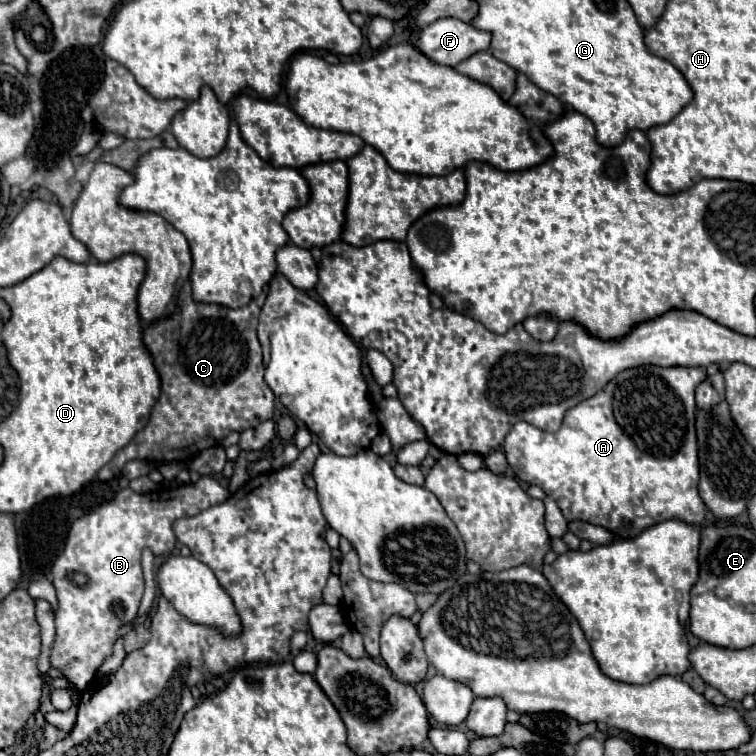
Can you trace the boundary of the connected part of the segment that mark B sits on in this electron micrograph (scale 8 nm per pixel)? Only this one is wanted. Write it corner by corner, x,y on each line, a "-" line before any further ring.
200,478
194,484
180,486
176,494
136,494
126,488
120,490
108,504
100,506
96,512
78,518
68,534
66,548
52,566
52,584
58,594
58,610
54,612
56,620
56,640
50,652
50,664
56,670
62,670
66,680
84,690
92,680
94,672
104,664
112,654
112,648
118,640
118,630
136,620
138,604
144,594
144,574
140,566
140,554
144,548
152,548
154,554
164,554
164,550
174,550
176,534
174,522
186,516
196,516
202,510
226,502
230,492
222,488
214,478

